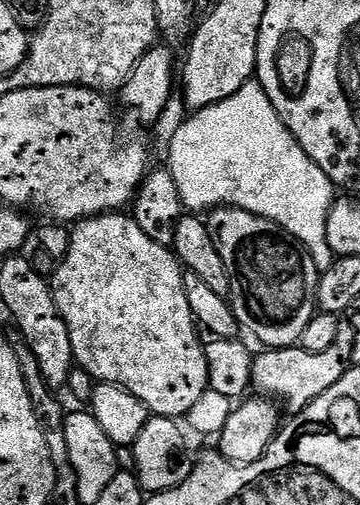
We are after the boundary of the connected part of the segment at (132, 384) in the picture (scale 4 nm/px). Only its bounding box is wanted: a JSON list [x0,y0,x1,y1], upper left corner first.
[51,214,209,418]

